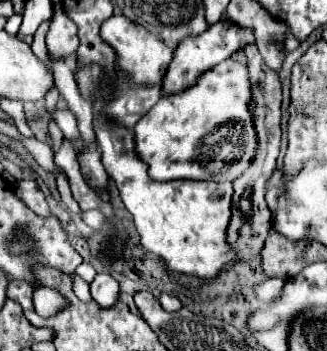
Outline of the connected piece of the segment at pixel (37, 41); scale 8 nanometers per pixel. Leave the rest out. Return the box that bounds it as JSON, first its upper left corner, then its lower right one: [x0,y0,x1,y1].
[31,19,51,59]

